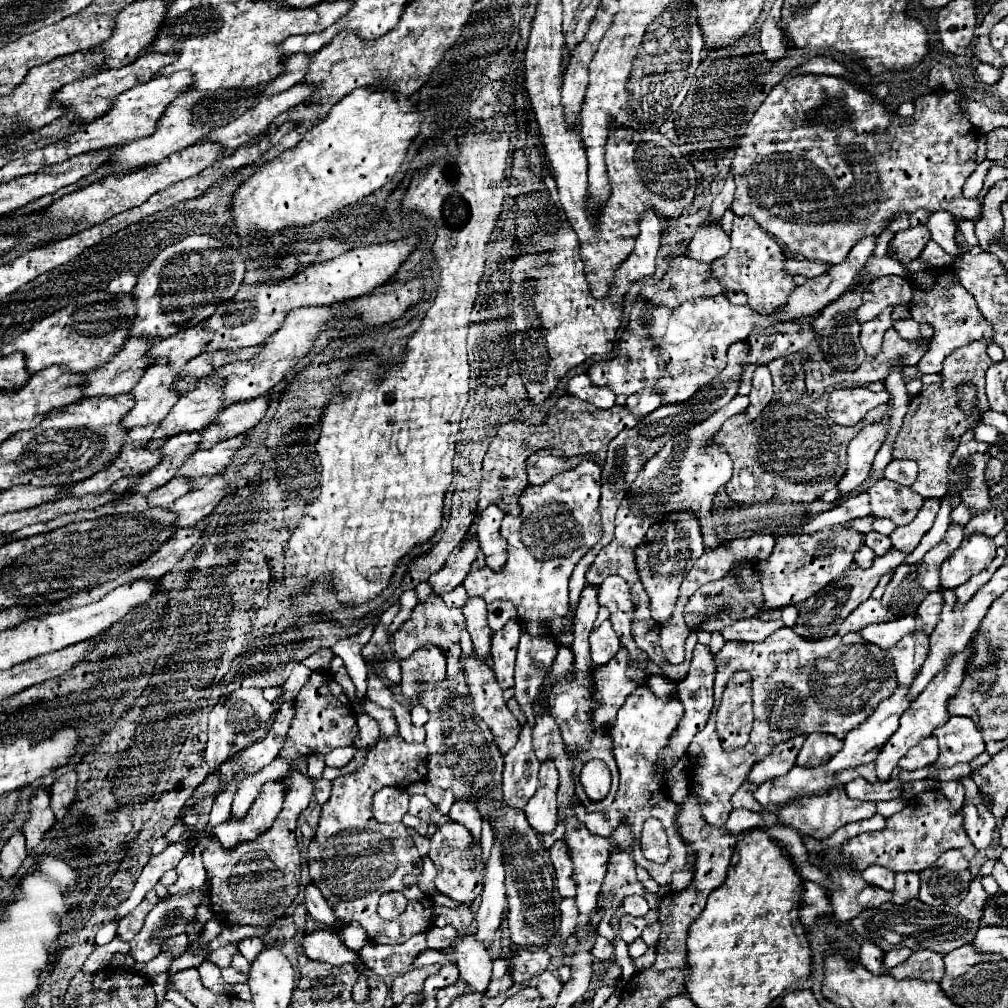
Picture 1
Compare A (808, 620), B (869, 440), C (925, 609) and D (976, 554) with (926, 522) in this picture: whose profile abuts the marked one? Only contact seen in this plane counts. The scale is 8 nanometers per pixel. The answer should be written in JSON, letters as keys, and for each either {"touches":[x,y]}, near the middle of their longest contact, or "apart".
{"A":{"touches":[900,550]},"B":"apart","C":"apart","D":"apart"}

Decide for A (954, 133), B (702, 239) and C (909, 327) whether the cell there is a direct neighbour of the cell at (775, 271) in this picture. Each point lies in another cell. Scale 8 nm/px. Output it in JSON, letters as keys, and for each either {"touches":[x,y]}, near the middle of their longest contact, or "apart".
{"A":{"touches":[765,231]},"B":{"touches":[727,251]},"C":"apart"}

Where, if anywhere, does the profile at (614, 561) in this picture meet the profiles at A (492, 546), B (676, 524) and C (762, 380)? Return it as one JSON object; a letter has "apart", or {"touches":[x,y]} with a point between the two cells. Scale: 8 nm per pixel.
{"A":"apart","B":{"touches":[641,542]},"C":{"touches":[747,405]}}

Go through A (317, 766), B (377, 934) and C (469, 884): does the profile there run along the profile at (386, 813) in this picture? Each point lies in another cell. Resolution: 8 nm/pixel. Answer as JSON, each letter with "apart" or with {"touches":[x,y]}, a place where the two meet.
{"A":"apart","B":{"touches":[372,802]},"C":{"touches":[408,804]}}

